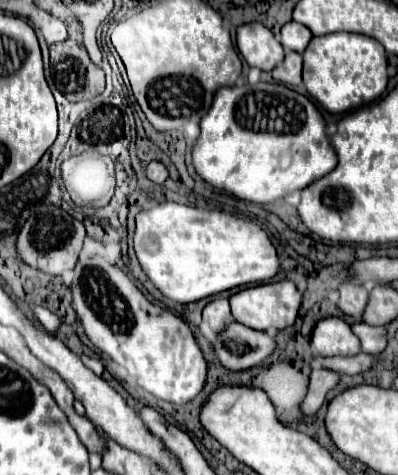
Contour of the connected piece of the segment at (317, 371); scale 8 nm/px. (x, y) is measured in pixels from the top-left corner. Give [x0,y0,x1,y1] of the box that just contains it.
[301,368,339,414]

